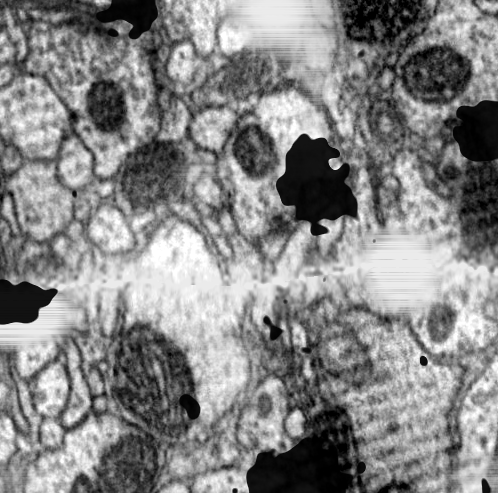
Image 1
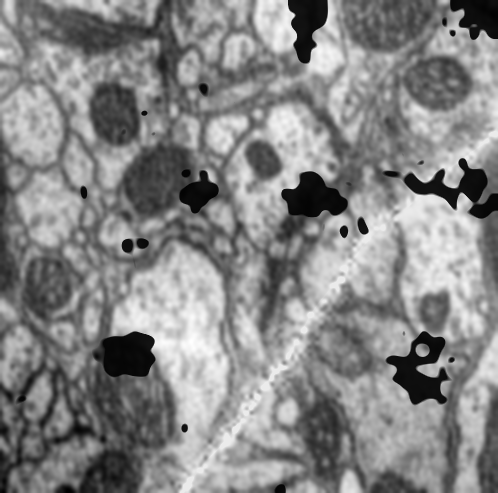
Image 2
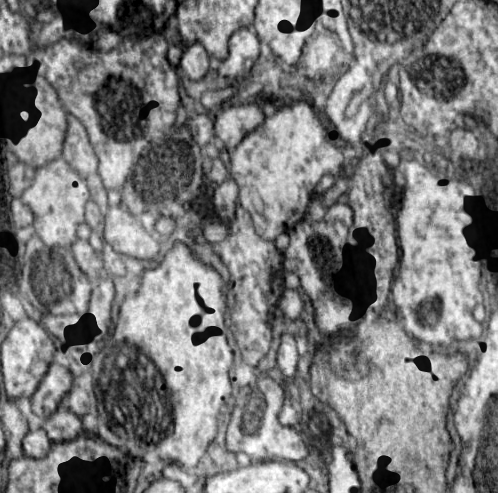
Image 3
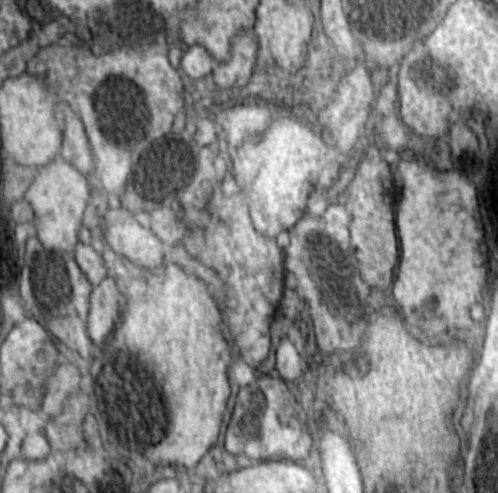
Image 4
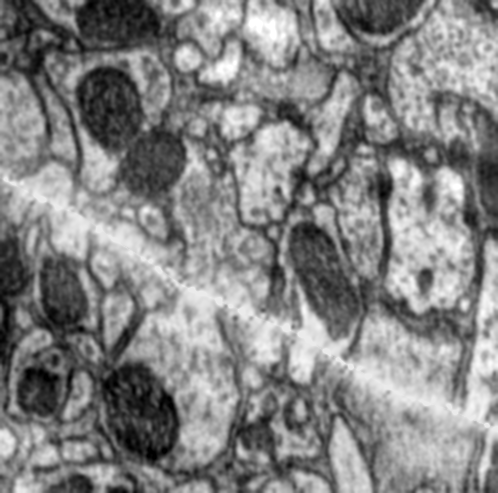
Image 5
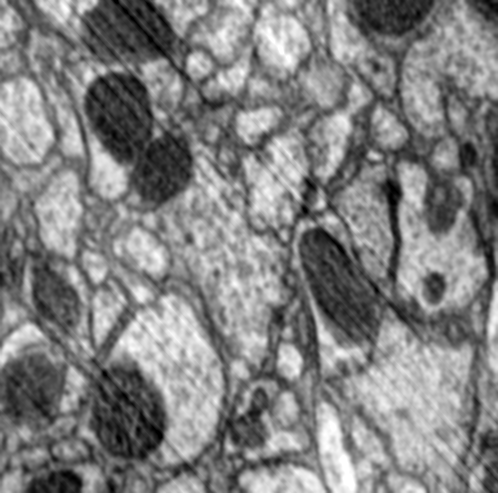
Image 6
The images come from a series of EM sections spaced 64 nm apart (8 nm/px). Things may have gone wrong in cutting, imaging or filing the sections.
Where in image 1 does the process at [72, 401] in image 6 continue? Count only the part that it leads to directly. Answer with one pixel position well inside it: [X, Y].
[51, 396]

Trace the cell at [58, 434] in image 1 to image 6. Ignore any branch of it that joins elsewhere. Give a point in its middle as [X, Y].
[34, 459]

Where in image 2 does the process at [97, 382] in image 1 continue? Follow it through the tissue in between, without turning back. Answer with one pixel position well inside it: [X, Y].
[75, 398]

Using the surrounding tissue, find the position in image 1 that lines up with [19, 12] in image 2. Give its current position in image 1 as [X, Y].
[12, 5]

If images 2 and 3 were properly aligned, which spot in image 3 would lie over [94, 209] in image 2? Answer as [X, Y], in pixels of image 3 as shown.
[99, 202]

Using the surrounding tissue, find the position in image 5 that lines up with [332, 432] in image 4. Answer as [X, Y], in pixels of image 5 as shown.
[343, 438]

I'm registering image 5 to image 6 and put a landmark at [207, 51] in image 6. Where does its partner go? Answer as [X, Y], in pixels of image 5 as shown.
[196, 45]

